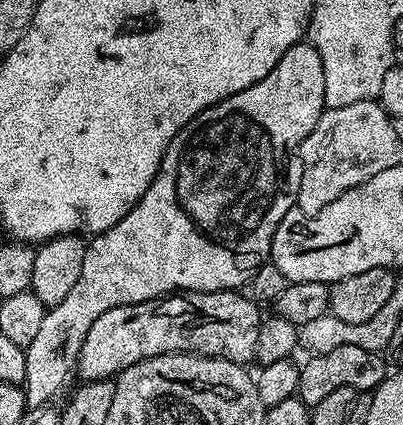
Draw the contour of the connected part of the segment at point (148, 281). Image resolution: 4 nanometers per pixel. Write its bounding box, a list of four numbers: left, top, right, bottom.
[25,41,326,408]

